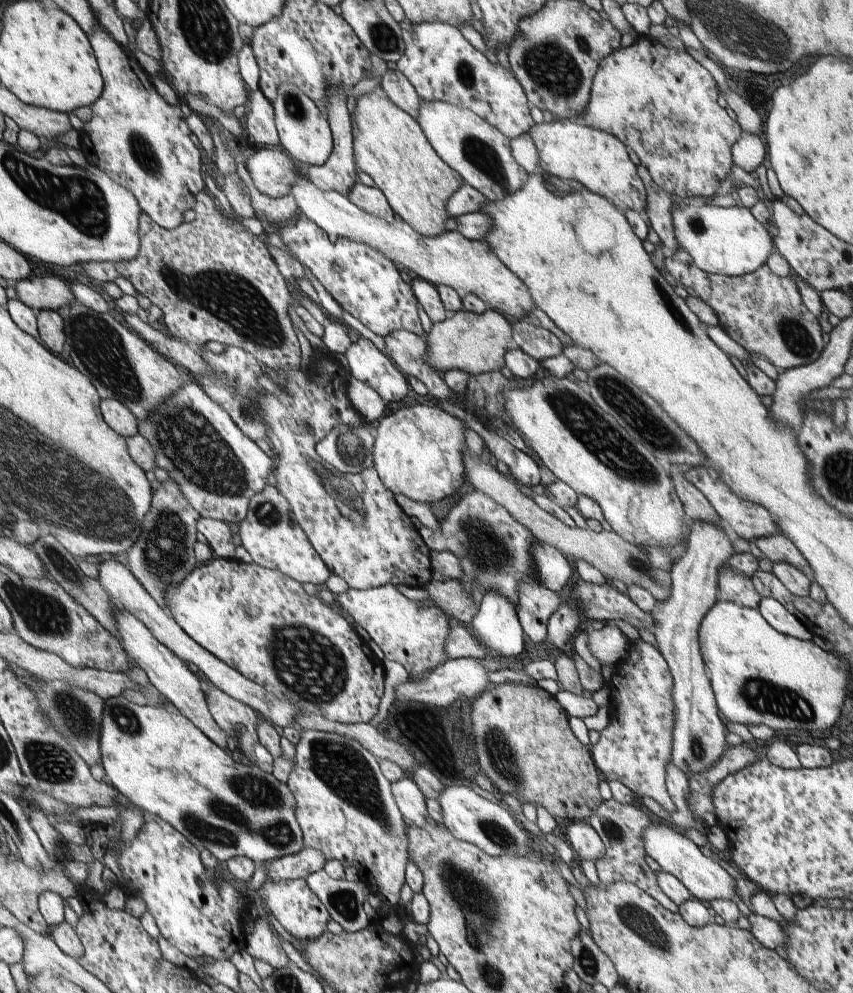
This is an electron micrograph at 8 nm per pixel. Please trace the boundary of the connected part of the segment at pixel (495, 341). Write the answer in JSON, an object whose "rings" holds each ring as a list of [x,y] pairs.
{"rings":[[[462,308],[449,314],[443,321],[433,323],[431,332],[425,335],[425,361],[442,373],[458,369],[474,379],[499,371],[505,366],[508,342],[513,338],[511,326],[512,321],[494,309],[487,308],[482,314],[474,314]]]}

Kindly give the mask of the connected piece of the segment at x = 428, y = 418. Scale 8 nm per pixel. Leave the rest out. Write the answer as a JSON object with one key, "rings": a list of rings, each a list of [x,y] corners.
{"rings":[[[426,405],[404,407],[393,414],[386,414],[374,429],[375,444],[373,446],[373,464],[375,471],[395,495],[403,494],[409,499],[423,503],[435,503],[452,492],[456,492],[465,476],[465,424],[455,416],[448,414],[440,407]]]}

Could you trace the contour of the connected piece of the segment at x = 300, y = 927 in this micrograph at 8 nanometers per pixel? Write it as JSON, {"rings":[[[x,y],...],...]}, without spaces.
{"rings":[[[294,879],[281,883],[266,880],[257,894],[268,905],[270,918],[276,919],[282,928],[292,934],[296,940],[305,941],[318,938],[324,931],[328,931],[327,926],[331,916],[313,890],[310,890],[305,879]]]}

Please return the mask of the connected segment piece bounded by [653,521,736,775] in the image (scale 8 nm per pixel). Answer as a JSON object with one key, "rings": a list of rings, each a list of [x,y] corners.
{"rings":[[[694,521],[686,546],[670,566],[671,595],[661,603],[660,612],[653,615],[653,634],[673,678],[671,696],[675,706],[675,721],[671,762],[685,775],[706,772],[722,758],[727,747],[724,739],[727,731],[718,717],[719,708],[704,668],[698,632],[702,619],[717,601],[719,572],[727,560],[736,554],[732,545],[733,537],[723,523],[719,527],[708,521]]]}

